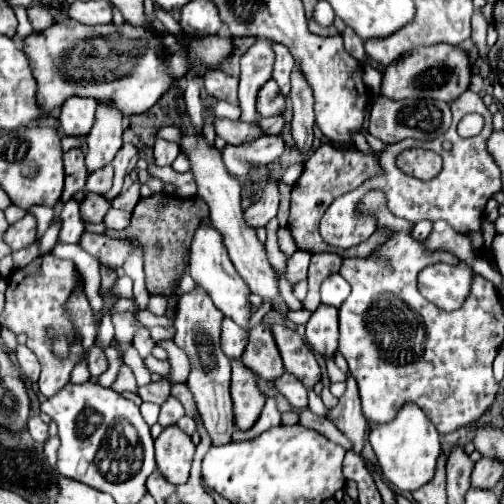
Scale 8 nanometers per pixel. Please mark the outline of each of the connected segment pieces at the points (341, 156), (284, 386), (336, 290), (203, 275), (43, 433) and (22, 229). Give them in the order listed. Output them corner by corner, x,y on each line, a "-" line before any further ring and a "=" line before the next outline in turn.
324,143
320,145
310,159
304,163
304,173
300,175
300,179
296,181
296,185
292,187
292,201
290,201
290,219
288,219
288,229
298,245
298,249
302,251
310,251
310,253
318,253
318,251
334,251
340,253
342,257
348,257
350,249
338,249
332,247
328,243
324,243
324,239
318,233
318,223
324,215
324,211
330,207
330,203
356,189
360,183
364,183
368,177
380,173
380,165
378,159
374,155
362,153
362,151
344,151
344,147
340,145
332,145
332,143
=
284,373
282,377
276,379
276,389
288,399
288,403
296,409
304,409
308,407
308,395
306,395
306,387
290,373
=
338,273
330,275
324,283
322,283
322,303
328,303
328,305
334,305
334,307
340,307
342,301
350,295
350,285
344,277
340,277
=
206,219
206,223
196,231
192,247
190,247
190,265
188,265
188,273
192,275
192,279
210,295
212,303
226,315
230,317
234,323
238,323
244,329
250,329
250,317
252,317
252,305
248,301
248,285
244,283
244,279
240,279
240,275
236,273
236,269
232,267
232,261
228,259
228,253
222,245
222,237
220,233
216,233
216,229
212,227
210,219
=
30,417
28,433
34,437
34,441
46,443
46,439
48,439
48,425
40,417
=
24,215
18,223
8,227
4,241
12,247
12,251
30,247
36,241
36,219
32,215

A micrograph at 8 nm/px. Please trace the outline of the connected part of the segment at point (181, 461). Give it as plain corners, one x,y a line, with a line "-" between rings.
176,425
166,427
154,441
156,465
158,471
170,483
186,483
190,473
190,463
196,451
196,445
188,433

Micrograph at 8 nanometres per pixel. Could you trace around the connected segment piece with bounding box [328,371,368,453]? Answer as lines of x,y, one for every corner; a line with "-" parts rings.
348,371
348,379
346,379
346,391
340,397
338,405
334,409
330,409
328,419
354,443
354,451
360,453
362,445
364,445
364,435
366,435
366,419
360,407
360,393
356,387
356,379
352,379
350,371

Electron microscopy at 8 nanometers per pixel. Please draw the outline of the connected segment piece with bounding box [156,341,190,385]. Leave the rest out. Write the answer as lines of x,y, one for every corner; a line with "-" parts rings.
160,341
156,343
162,349
168,351
168,363
170,363
170,371
166,375
166,381
172,383
186,383
186,377
190,373
190,361
186,357
186,353
174,345
174,341

